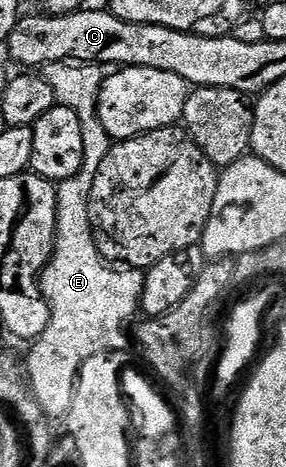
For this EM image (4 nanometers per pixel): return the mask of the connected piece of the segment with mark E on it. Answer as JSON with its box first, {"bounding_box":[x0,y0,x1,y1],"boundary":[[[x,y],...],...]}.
{"bounding_box":[25,64,144,418],"boundary":[[[48,64],[42,69],[41,74],[49,86],[53,86],[53,94],[56,101],[62,107],[73,110],[77,118],[81,118],[81,135],[85,141],[85,154],[81,170],[71,180],[64,180],[55,189],[57,194],[57,226],[55,227],[55,249],[51,252],[51,260],[41,273],[41,287],[43,298],[51,307],[49,326],[30,345],[27,352],[27,364],[25,360],[25,376],[29,381],[31,393],[42,406],[43,413],[48,418],[66,417],[71,409],[75,384],[79,380],[81,366],[93,354],[102,352],[121,352],[129,344],[129,325],[136,319],[141,305],[139,299],[143,293],[144,273],[137,268],[116,266],[110,263],[99,253],[93,238],[93,230],[89,222],[89,202],[93,190],[93,178],[105,158],[109,154],[113,143],[111,135],[101,126],[99,117],[99,87],[103,85],[105,76],[95,66],[64,66],[63,64]]]}

